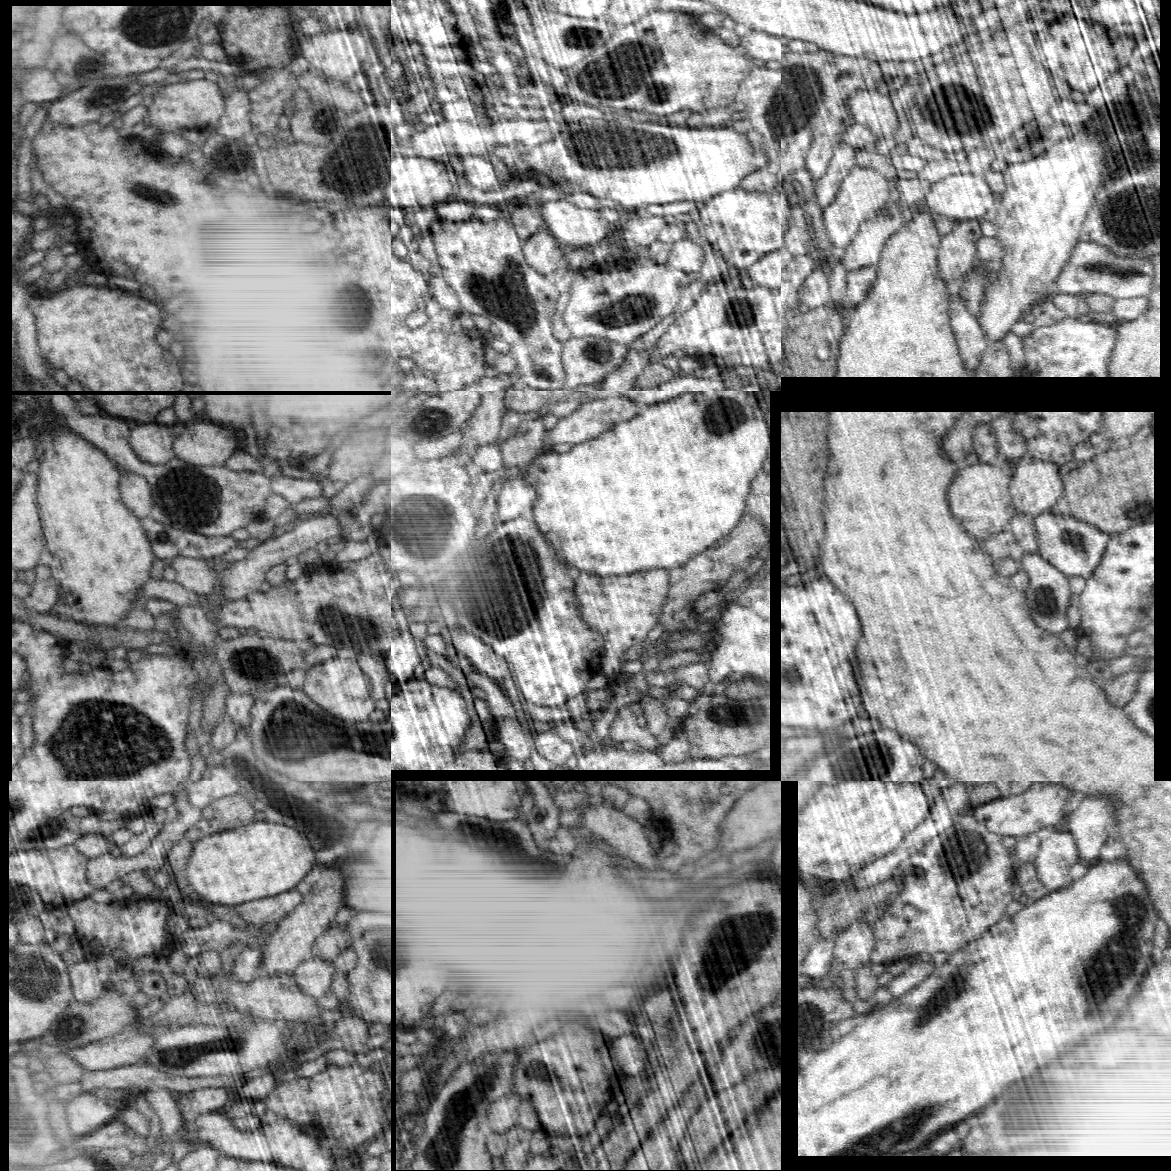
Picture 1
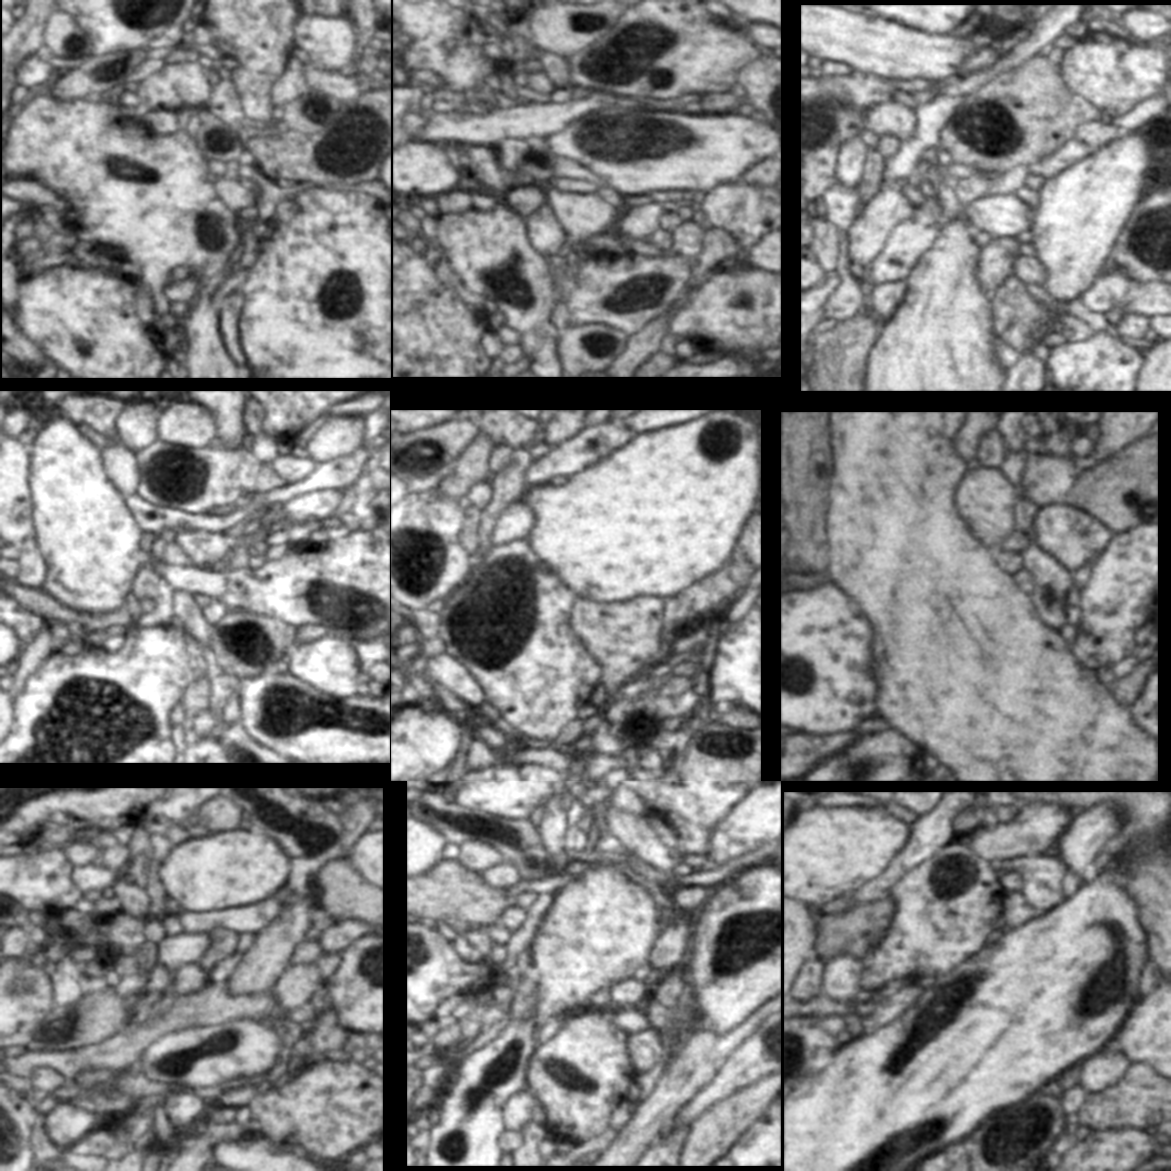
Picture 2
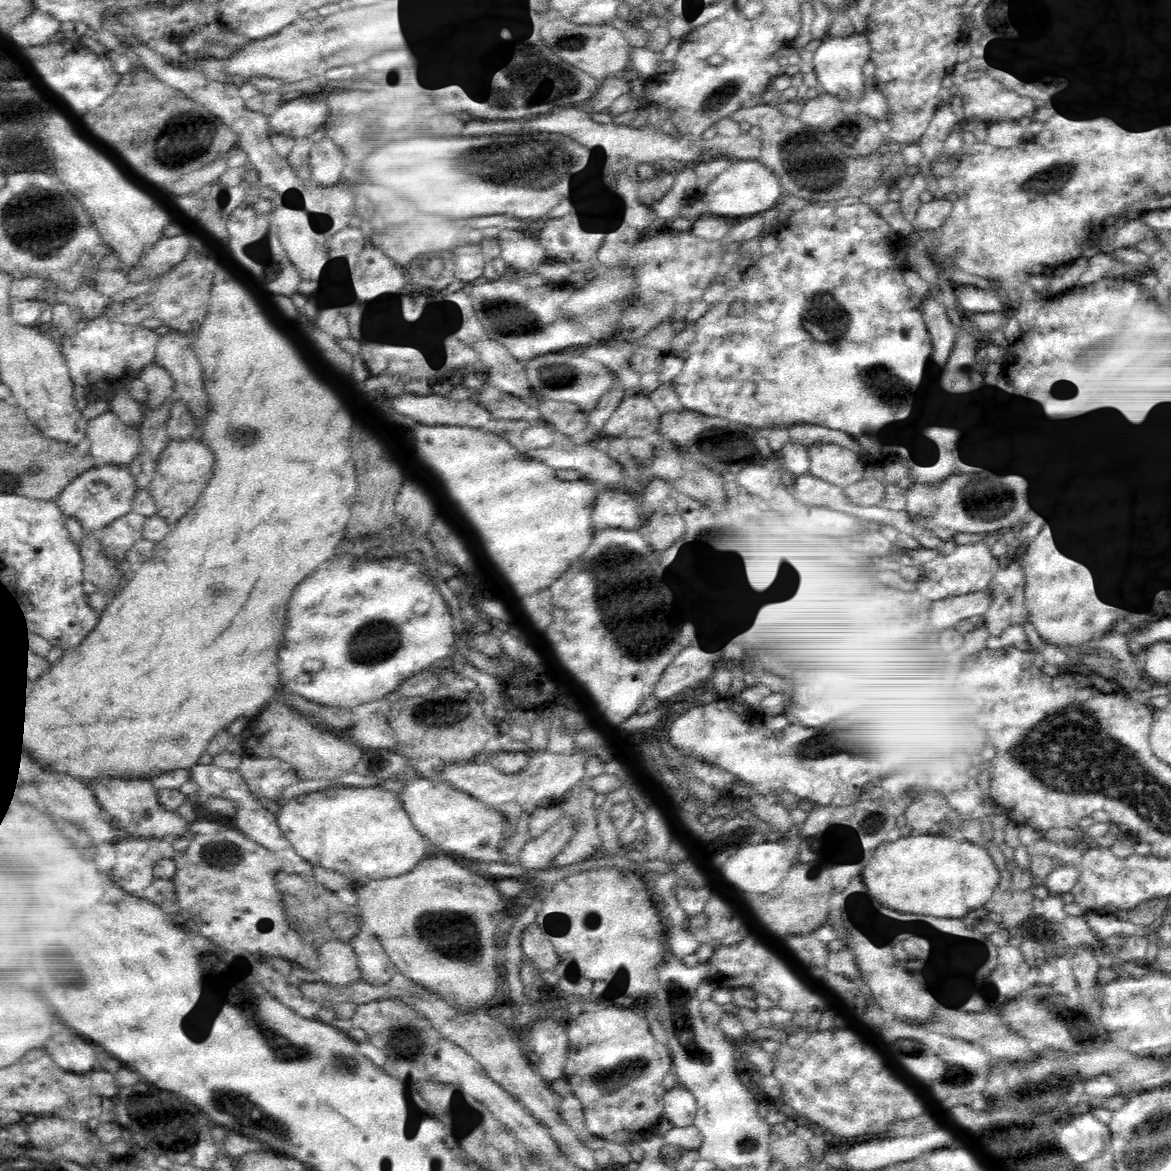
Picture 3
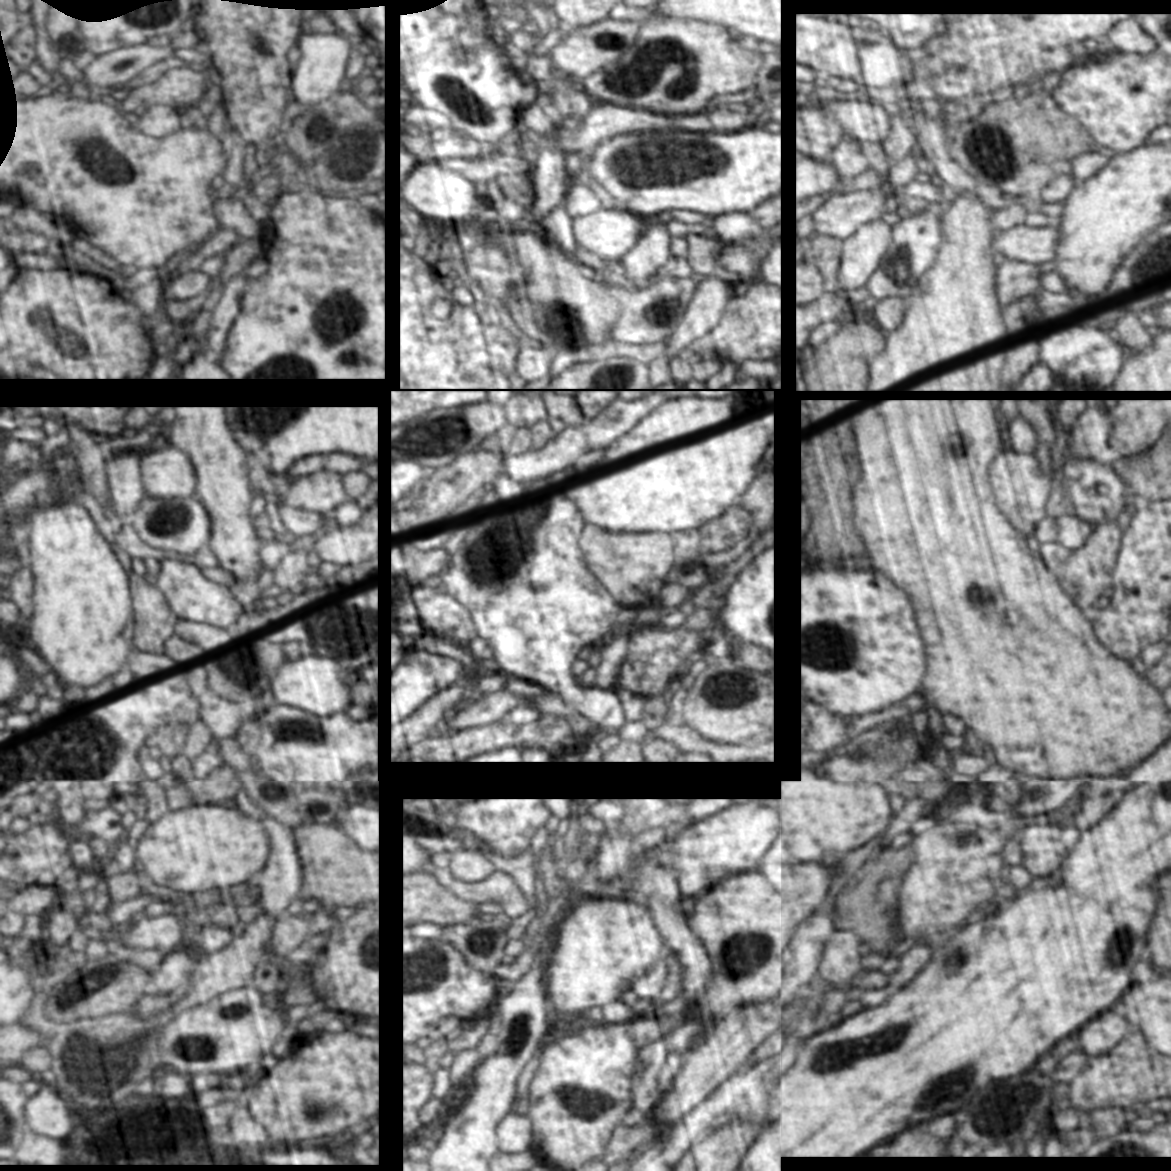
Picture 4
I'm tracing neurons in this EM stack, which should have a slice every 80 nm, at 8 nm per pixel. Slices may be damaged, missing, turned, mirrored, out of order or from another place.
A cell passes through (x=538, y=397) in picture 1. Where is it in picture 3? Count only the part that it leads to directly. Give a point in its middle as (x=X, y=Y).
(x=635, y=417)

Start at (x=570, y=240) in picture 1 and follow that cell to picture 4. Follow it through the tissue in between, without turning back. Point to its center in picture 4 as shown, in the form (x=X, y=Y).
(x=608, y=234)

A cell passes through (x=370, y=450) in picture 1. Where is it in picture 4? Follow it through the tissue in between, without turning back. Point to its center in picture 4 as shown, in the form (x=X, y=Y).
(x=320, y=492)

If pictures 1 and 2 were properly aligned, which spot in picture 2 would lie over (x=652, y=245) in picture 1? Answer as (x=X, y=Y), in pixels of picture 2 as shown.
(x=654, y=231)

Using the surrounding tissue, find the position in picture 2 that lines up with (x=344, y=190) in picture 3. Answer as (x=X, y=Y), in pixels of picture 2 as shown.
(x=831, y=182)

